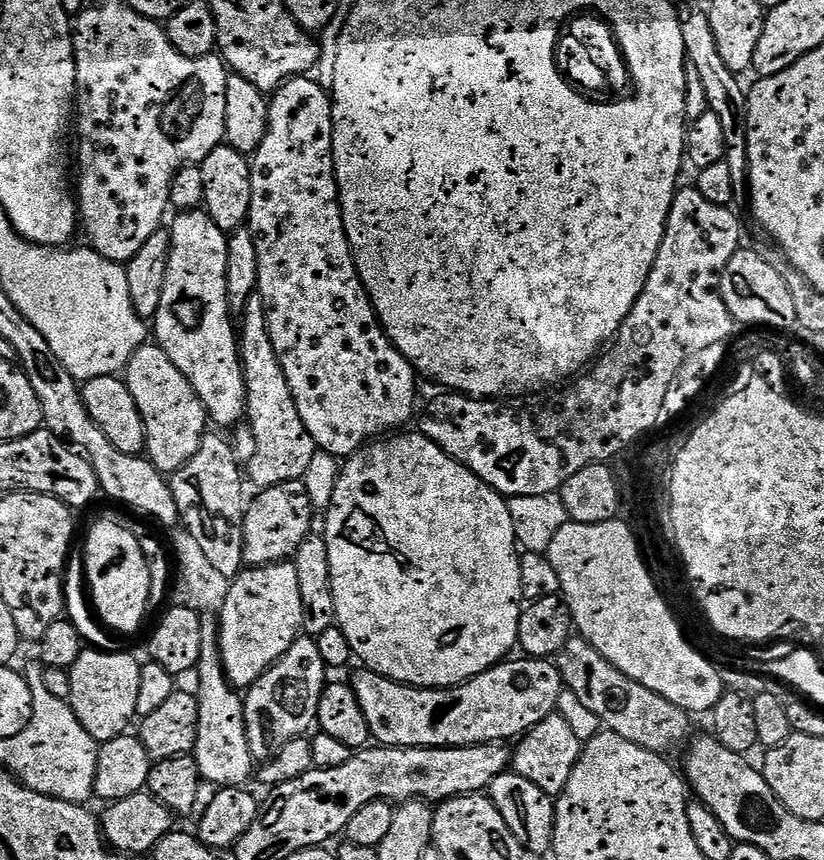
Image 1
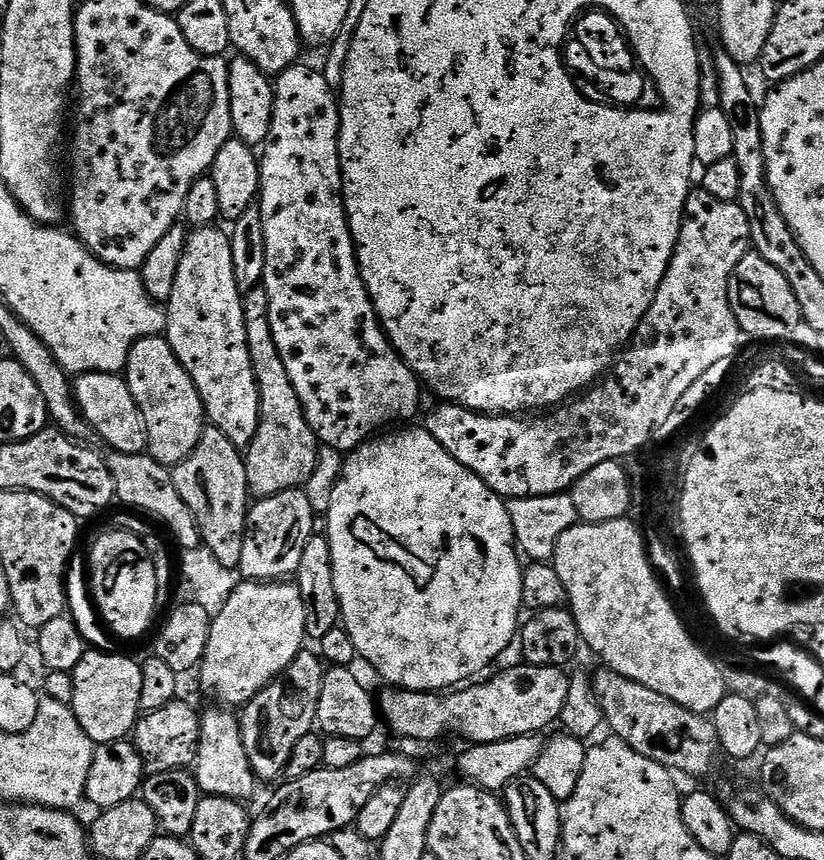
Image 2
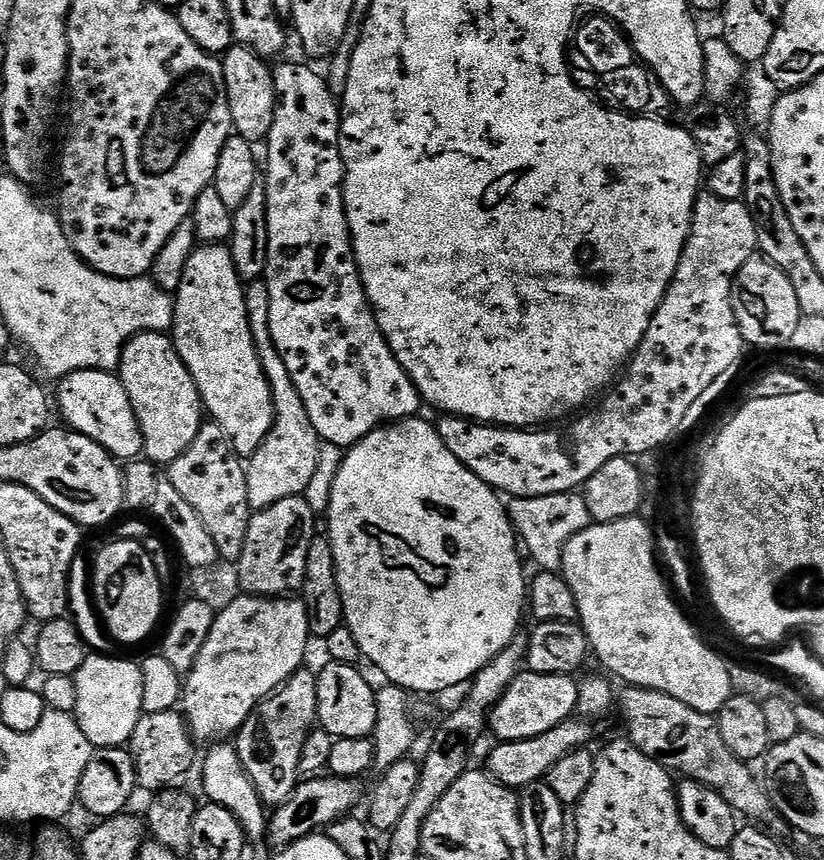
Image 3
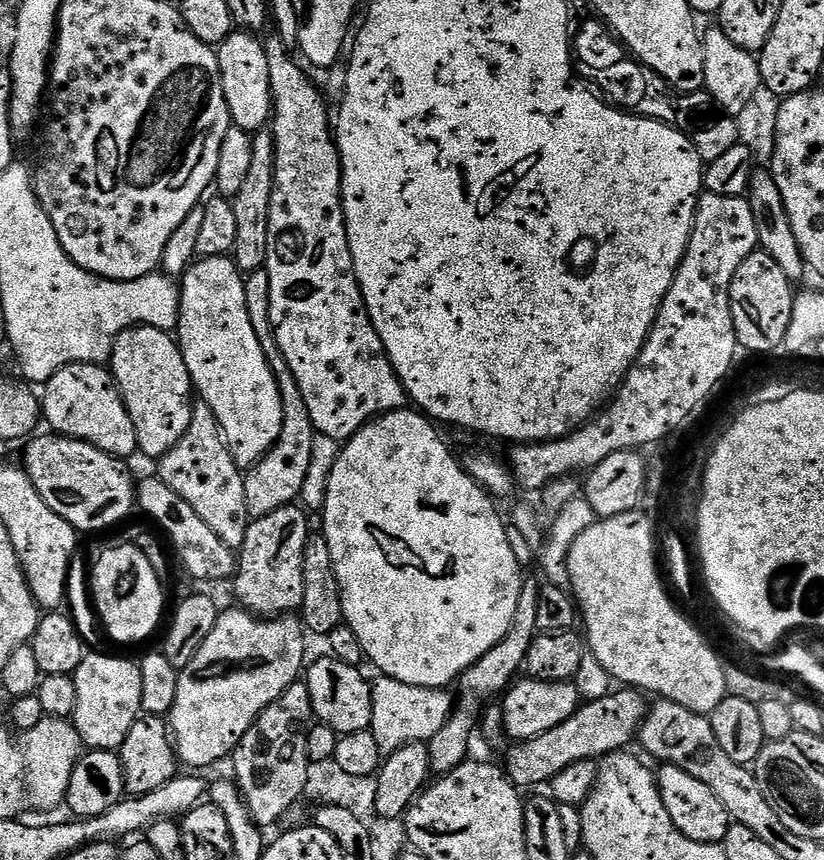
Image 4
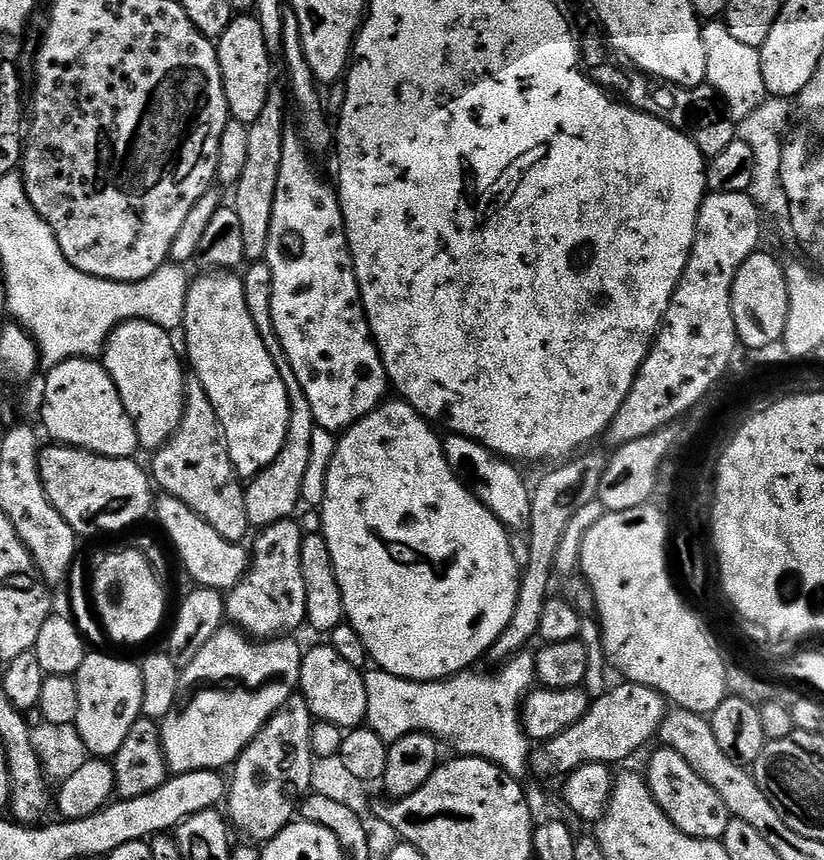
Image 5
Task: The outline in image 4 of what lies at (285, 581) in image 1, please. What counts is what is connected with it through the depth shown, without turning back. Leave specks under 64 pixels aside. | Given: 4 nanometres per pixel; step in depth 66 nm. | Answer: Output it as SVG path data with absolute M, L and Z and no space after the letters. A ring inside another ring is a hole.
M239 606L232 607L227 611L221 611L217 615L216 621L214 622L214 630L210 630L210 638L206 638L206 642L202 642L202 646L198 646L198 654L194 654L194 658L190 658L188 665L179 669L178 698L174 698L174 706L169 710L166 717L168 727L174 737L176 755L181 765L216 764L219 760L227 761L232 753L236 751L236 747L242 742L244 735L250 729L256 727L256 720L261 712L266 710L266 706L274 703L291 684L295 684L301 679L302 673L306 668L306 659L304 660L304 636L306 637L306 629L299 619L292 619L296 618L288 614L275 618L261 618L244 611Z

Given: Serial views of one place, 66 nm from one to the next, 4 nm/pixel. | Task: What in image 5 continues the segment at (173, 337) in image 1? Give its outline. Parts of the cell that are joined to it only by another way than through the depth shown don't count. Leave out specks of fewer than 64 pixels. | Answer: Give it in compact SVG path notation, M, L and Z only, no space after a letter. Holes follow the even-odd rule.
M208 270L204 274L205 276L200 276L197 280L195 277L189 283L188 293L186 294L186 314L184 315L182 325L184 344L188 347L186 360L190 368L190 363L192 363L192 368L196 371L193 372L195 379L199 380L200 385L206 390L210 402L214 402L214 410L218 414L220 428L224 431L224 440L228 443L230 462L234 466L236 473L240 476L241 481L247 482L262 474L274 462L274 458L278 458L278 454L282 454L284 443L286 442L286 434L288 433L288 423L290 422L288 391L286 390L286 382L282 382L282 374L278 374L278 366L274 366L274 358L270 358L270 350L266 350L266 342L262 342L262 334L258 334L258 326L254 326L254 318L250 318L250 310L246 310L246 290L244 289L243 279L239 275L231 276L232 272L228 270Z

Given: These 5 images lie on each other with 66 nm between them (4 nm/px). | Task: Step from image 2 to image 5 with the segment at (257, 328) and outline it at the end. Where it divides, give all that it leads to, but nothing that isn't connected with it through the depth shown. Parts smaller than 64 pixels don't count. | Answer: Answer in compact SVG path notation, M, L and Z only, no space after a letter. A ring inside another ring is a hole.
M252 262L242 272L244 289L246 290L246 310L250 310L250 318L254 318L254 326L258 326L258 334L262 334L262 342L266 342L266 350L270 350L270 358L274 358L274 366L278 366L278 374L282 374L282 382L286 382L288 401L290 402L290 422L282 454L274 458L262 474L247 481L244 489L246 498L246 518L253 529L268 528L271 524L295 517L296 507L302 504L304 479L308 476L308 467L314 457L314 430L316 419L310 410L310 402L306 402L306 394L302 390L302 382L294 378L294 366L290 366L290 358L286 358L286 350L282 350L282 342L278 342L278 334L274 330L272 317L272 283L274 274L270 274L270 266L266 262Z

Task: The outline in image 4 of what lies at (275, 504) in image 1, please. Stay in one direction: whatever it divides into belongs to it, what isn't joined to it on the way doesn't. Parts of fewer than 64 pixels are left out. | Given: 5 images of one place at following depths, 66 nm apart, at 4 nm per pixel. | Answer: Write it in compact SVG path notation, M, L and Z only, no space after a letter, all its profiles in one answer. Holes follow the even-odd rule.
M296 504L274 510L274 514L255 517L246 530L246 542L238 549L238 567L234 577L236 583L236 604L244 611L261 618L275 618L295 613L304 605L304 555L310 535L309 513Z

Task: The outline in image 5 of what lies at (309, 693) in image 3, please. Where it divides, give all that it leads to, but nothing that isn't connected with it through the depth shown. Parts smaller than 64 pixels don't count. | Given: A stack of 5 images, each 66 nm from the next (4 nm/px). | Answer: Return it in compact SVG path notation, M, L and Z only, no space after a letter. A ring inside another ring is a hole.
M303 695L291 696L281 708L266 722L266 726L250 742L250 746L236 759L234 771L230 776L230 787L226 797L226 816L237 833L245 832L252 842L267 842L276 837L288 824L293 823L295 814L301 807L305 796L311 793L312 727L314 717L308 709Z

